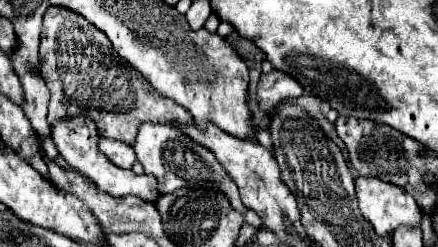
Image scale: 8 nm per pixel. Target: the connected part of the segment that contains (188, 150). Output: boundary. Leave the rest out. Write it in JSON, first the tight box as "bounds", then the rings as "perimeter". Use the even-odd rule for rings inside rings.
{"bounds":[134,122,262,228],"perimeter":[[[142,122],[138,126],[138,134],[134,140],[134,152],[138,162],[144,166],[144,174],[150,174],[158,180],[158,192],[168,194],[178,188],[214,188],[224,192],[232,206],[240,210],[246,216],[246,222],[252,224],[254,228],[262,228],[262,218],[254,212],[248,210],[240,196],[238,196],[238,186],[224,174],[224,168],[216,162],[210,150],[206,150],[200,144],[194,144],[188,136],[184,136],[180,130],[168,126],[168,124],[158,124],[158,122]]]}

